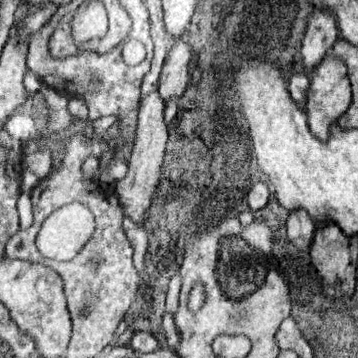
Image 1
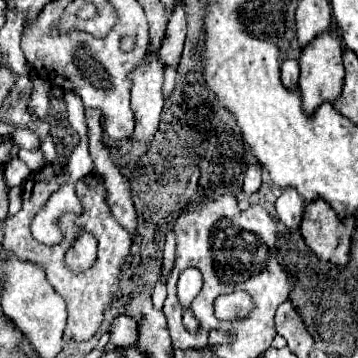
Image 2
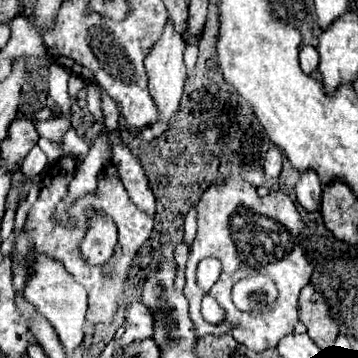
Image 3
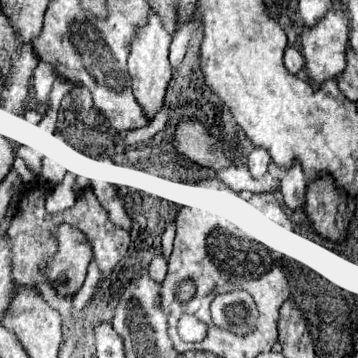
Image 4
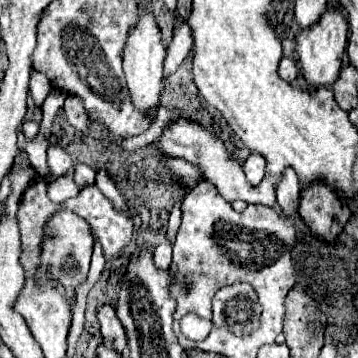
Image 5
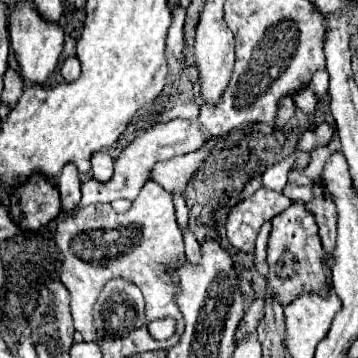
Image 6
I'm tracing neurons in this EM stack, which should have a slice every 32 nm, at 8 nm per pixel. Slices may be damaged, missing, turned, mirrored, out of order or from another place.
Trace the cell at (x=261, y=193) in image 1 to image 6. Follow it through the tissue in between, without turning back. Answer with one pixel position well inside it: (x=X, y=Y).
(x=102, y=166)

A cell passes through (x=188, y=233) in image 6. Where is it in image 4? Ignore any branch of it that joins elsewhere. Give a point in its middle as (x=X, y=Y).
(x=158, y=267)

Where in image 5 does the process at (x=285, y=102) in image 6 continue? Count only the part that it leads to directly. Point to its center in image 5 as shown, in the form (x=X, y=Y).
(x=74, y=107)

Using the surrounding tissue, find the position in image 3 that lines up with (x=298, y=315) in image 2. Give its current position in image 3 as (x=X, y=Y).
(x=318, y=302)

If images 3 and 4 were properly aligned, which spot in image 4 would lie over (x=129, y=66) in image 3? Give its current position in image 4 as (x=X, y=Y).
(x=113, y=68)

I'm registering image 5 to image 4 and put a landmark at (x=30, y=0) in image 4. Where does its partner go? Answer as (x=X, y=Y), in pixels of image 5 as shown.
(x=24, y=13)

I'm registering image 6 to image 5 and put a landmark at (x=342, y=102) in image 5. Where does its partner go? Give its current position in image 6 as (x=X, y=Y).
(x=15, y=102)

